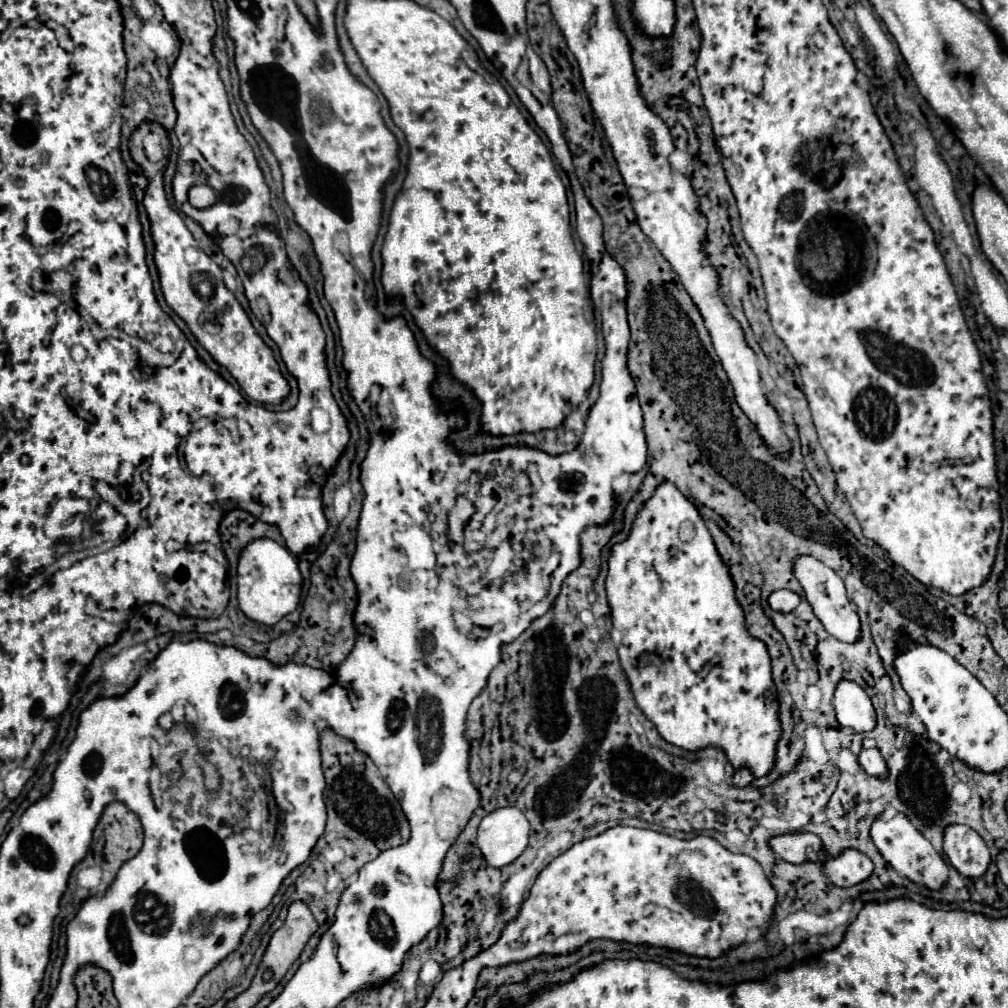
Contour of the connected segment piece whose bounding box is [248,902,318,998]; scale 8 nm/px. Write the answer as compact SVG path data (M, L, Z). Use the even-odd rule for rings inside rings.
M294 902L294 904L290 906L290 910L288 910L288 918L286 918L284 926L282 926L278 932L274 932L274 936L272 936L272 940L270 940L270 944L268 944L268 950L266 950L266 954L264 954L264 958L262 958L262 964L260 964L260 968L258 968L258 972L256 972L254 980L252 980L252 986L250 986L248 990L260 990L260 998L262 998L264 994L268 994L270 990L274 990L274 988L280 984L280 980L286 976L288 968L298 960L298 956L302 954L304 946L308 944L310 936L312 936L316 930L318 930L318 922L314 920L314 916L312 916L312 912L308 910L308 906L306 906L304 902ZM266 970L272 972L272 978L270 978L270 980L264 980L264 972L266 972Z

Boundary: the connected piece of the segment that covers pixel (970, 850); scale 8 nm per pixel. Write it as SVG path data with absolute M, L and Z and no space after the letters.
M952 824L944 832L944 852L950 864L966 878L984 876L992 862L990 850L980 834L962 824Z

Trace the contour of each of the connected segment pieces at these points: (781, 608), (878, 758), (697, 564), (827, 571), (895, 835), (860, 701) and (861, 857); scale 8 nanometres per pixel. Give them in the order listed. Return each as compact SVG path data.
M778 590L770 596L770 608L778 612L792 612L800 604L800 596L792 594L790 590Z
M870 748L870 750L862 750L860 756L858 756L858 762L862 766L862 770L870 776L876 776L876 778L882 778L886 780L888 778L888 766L886 766L886 760L882 758L882 754L876 750L876 748Z
M664 480L656 486L650 500L636 512L628 538L610 548L606 594L612 626L624 634L618 646L622 672L630 682L638 708L656 726L660 736L688 752L716 746L724 750L734 770L748 768L754 778L768 776L774 768L776 748L782 738L770 654L764 642L746 630L734 580L702 516L672 482Z
M800 556L794 564L794 574L800 580L804 594L814 610L814 614L818 616L818 620L822 622L822 626L826 628L826 632L830 632L834 638L838 638L840 642L858 642L862 638L860 634L860 618L856 614L854 604L848 600L846 596L846 588L842 578L828 566L824 566L820 560L812 558L812 556Z
M896 814L892 820L882 820L878 818L872 824L870 836L876 844L876 848L880 850L880 854L886 858L886 862L900 874L904 874L908 880L912 880L914 884L926 886L930 890L940 890L946 886L948 882L948 866L942 860L942 856L932 848L932 844L912 826L912 822L908 822L908 818L904 818L904 814Z
M840 682L840 686L836 688L836 694L834 694L834 706L836 706L836 718L838 718L840 726L852 728L858 734L874 730L876 712L874 712L872 700L868 698L868 694L860 686L856 686L856 682Z
M844 850L844 854L830 858L824 864L824 872L828 874L828 878L842 888L850 888L868 880L872 870L872 860L858 850Z

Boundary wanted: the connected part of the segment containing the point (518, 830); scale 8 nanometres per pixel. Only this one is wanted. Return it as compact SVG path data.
M514 806L490 812L478 826L478 848L484 860L494 868L514 862L528 846L528 830L526 816Z

